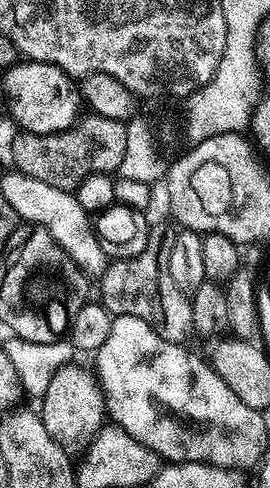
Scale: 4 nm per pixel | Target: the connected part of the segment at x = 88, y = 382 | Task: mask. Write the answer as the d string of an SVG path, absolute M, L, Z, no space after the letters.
M78 360L64 364L49 381L48 390L40 398L40 413L48 432L71 456L81 456L100 433L108 418L107 395L93 369L81 366Z

